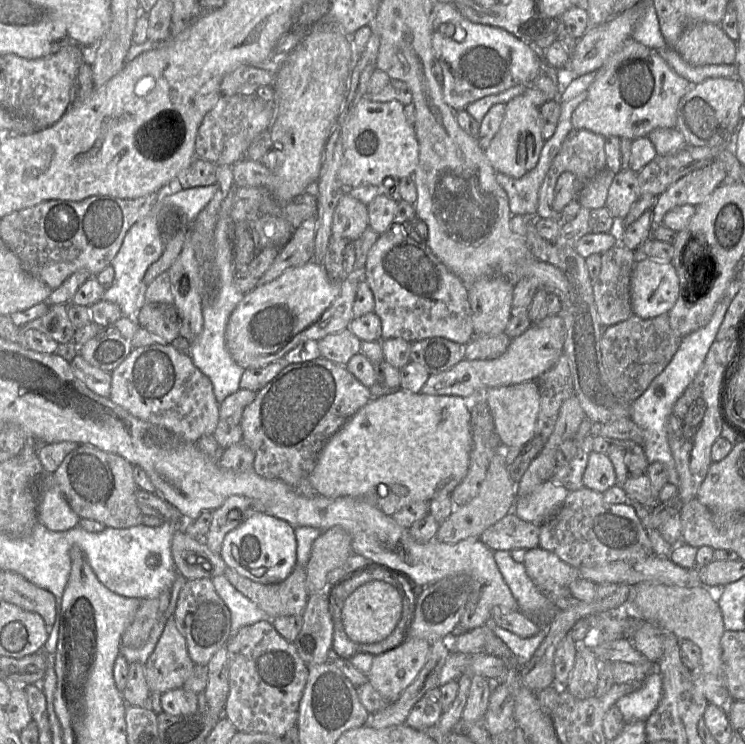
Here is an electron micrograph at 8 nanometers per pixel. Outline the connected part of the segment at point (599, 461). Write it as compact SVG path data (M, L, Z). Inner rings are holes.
M591 451L582 478L583 487L604 493L616 485L616 475L609 457L604 453Z

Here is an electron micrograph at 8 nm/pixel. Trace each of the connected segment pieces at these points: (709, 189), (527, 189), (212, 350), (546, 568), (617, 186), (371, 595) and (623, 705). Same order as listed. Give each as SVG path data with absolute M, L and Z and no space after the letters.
M718 161L682 177L657 197L651 209L652 229L662 224L668 211L687 204L699 206L725 182L727 172L724 164Z
M584 91L574 97L573 99L563 102L560 104L561 112L558 120L558 124L554 134L545 141L544 146L541 150L540 157L537 165L525 175L520 178L512 178L503 173L496 173L496 180L498 184L505 190L509 199L509 208L512 215L520 215L526 218L537 217L537 207L538 207L538 192L540 186L552 164L553 159L558 154L561 145L568 135L568 133L573 129L572 127L572 113L577 108L577 106L582 103L587 97L587 91Z
M234 274L233 284L222 284L222 288L221 288L221 292L220 292L218 300L215 303L213 303L211 306L207 306L207 307L203 308L203 330L202 330L201 334L191 343L191 358L193 360L193 363L203 374L205 374L211 380L211 382L213 384L213 391L214 391L216 400L219 403L221 403L226 397L228 397L229 395L233 394L234 392L236 392L237 390L240 389L241 376L245 371L245 369L243 367L241 367L240 365L238 365L235 362L235 360L232 358L230 352L227 349L226 341L225 341L225 331L226 331L226 326L227 326L228 320L230 318L230 315L232 314L233 310L237 307L237 305L241 302L241 300L244 298L245 295L246 295L246 293L242 293L242 291L240 291L237 288L237 286L235 285L235 274Z
M539 547L526 551L523 564L528 576L545 594L555 588L567 586L579 578L576 568Z
M631 168L620 169L618 173L614 174L605 206L617 222L627 216L632 205L641 196L637 175L638 173Z
M370 581L355 589L346 599L341 622L349 639L356 643L371 644L387 638L395 629L402 613L402 599L392 585Z
M658 670L649 672L642 687L627 694L614 704L622 713L625 723L646 721L659 704L662 695L662 679Z

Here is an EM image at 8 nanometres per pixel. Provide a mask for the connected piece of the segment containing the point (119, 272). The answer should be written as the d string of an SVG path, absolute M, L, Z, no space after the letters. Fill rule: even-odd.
M151 212L136 222L127 232L123 243L111 262L115 276L112 285L106 289L102 300L117 304L122 317L138 322L138 316L143 305L146 285L144 275L148 267L157 261L163 253L163 242L157 224L156 213Z

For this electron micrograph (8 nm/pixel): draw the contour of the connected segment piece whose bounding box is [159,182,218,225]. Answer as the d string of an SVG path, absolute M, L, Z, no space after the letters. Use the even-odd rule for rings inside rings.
M217 182L209 186L181 189L175 193L162 195L159 204L162 207L176 207L181 210L187 224L192 225L198 214L209 204L218 189Z

